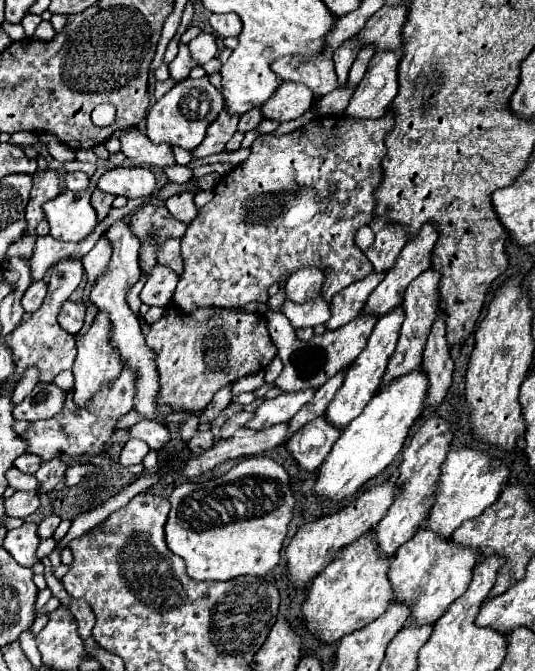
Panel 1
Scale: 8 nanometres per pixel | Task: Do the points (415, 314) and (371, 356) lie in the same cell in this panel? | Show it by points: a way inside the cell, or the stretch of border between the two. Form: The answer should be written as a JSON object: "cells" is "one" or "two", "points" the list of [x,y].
{"cells":"two","points":[[383,385],[383,378],[386,374],[388,363],[398,346],[399,332],[405,319],[405,309],[402,304]]}

